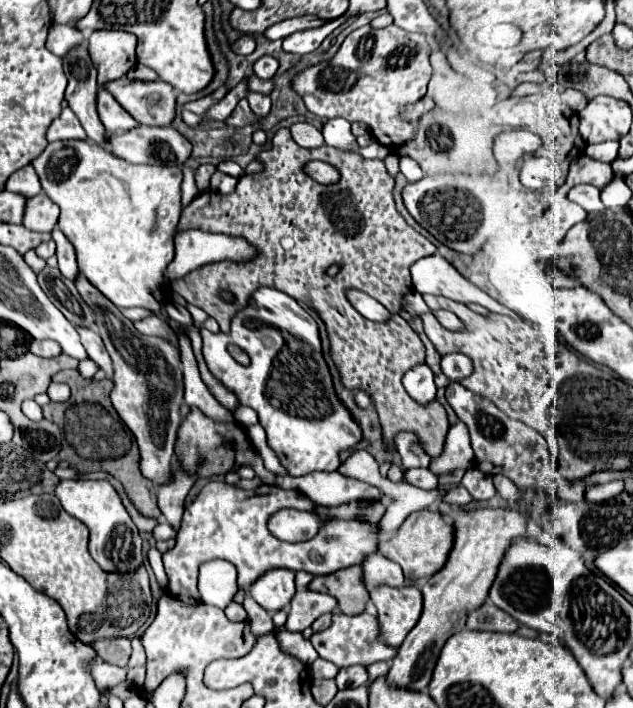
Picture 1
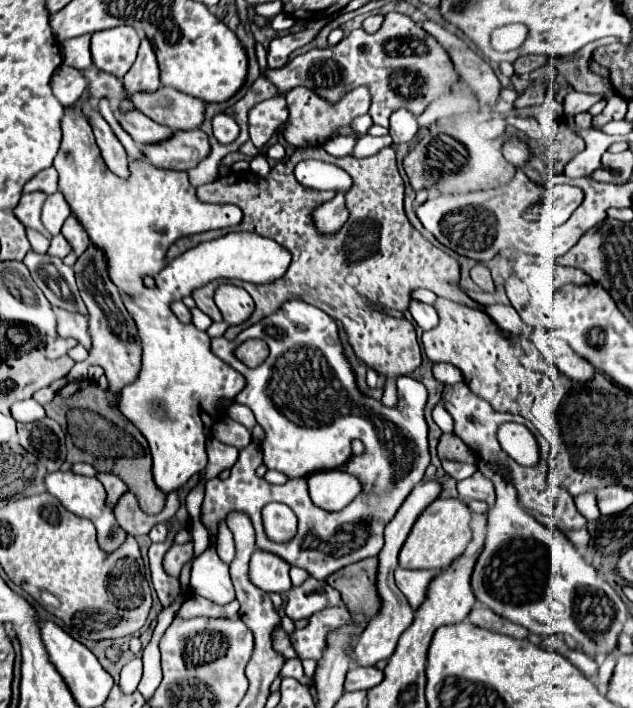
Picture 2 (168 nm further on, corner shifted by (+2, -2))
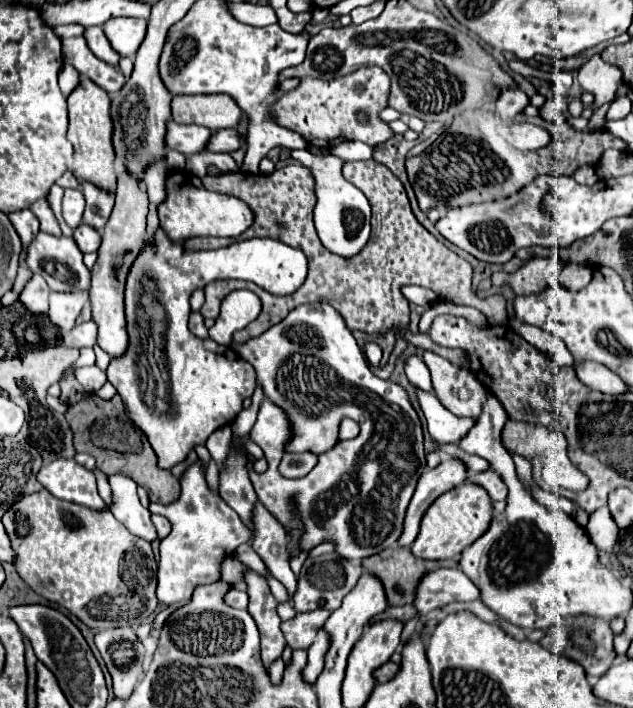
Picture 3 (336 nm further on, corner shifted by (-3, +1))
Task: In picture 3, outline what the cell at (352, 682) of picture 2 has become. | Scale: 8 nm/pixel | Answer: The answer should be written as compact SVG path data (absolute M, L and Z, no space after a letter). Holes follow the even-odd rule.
M387 662L377 670L377 682L389 682L397 672L399 672L399 664Z

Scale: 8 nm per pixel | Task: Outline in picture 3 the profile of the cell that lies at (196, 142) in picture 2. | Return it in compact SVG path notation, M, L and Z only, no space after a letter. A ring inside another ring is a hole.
M227 128L227 130L217 130L217 136L213 136L209 150L213 152L235 152L241 146L245 146L245 138L235 130L235 128Z

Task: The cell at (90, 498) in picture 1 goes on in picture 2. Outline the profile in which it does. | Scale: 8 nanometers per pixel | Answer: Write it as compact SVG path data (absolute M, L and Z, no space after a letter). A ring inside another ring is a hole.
M56 471L56 473L50 473L46 477L46 489L70 513L74 513L78 517L86 517L94 523L96 533L98 533L98 545L104 553L114 553L126 541L126 531L118 525L114 509L108 507L108 495L106 495L102 483L96 477L84 477L84 475L76 475L76 473L70 473L70 471Z

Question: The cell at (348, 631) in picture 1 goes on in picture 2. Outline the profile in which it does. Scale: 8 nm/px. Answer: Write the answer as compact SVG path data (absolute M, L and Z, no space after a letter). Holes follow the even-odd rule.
M336 605L336 607L328 607L324 611L318 611L316 615L310 617L310 625L306 629L296 629L290 637L292 637L292 645L296 649L296 653L300 655L300 659L322 659L324 649L326 649L326 639L332 631L344 627L344 625L352 625L354 619L352 615L346 611L344 605Z

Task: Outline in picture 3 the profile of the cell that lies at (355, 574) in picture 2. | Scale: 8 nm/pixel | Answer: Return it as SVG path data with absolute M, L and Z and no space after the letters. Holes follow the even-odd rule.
M397 544L381 550L377 556L369 556L369 560L363 560L363 568L377 574L383 582L389 604L413 604L419 580L439 566L457 566L457 562L421 560L413 556L409 546Z

